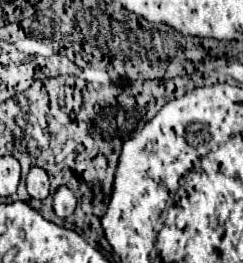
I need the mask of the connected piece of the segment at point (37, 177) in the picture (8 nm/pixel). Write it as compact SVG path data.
M32 168L28 172L28 178L26 178L26 186L28 186L28 192L32 198L36 200L44 200L48 194L50 194L50 180L48 180L48 174L44 168Z

